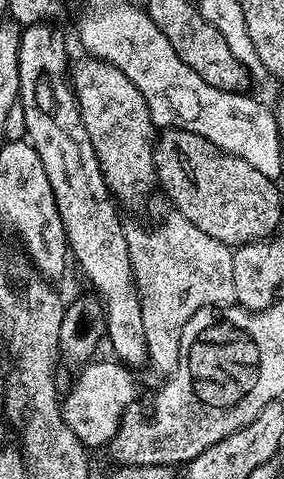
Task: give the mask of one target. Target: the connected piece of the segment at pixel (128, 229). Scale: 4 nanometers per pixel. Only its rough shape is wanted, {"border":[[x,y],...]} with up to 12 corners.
{"border":[[170,215],[124,224],[149,364],[200,306],[233,306],[233,248]]}

